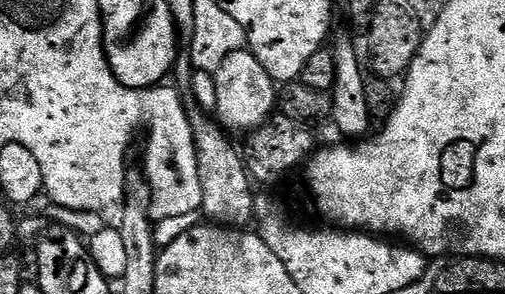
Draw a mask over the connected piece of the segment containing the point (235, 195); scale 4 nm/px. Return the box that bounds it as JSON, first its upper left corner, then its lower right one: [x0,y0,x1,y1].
[187,104,256,227]

